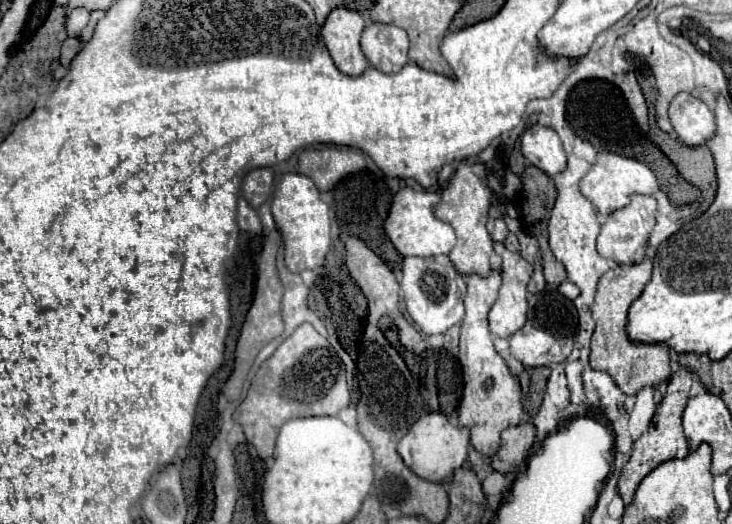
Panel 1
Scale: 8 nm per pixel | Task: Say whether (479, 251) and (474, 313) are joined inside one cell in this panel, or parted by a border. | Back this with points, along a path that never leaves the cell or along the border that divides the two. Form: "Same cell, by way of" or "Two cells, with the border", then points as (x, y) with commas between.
Two cells, with the border (465, 277), (470, 276), (471, 274), (478, 274), (479, 276), (485, 277), (488, 276), (494, 269)

